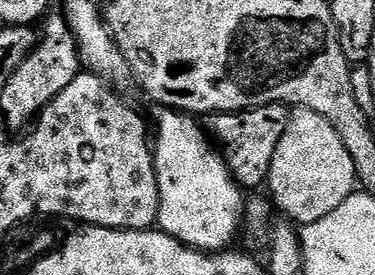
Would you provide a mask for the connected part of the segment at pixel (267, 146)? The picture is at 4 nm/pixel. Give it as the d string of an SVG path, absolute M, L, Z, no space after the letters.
M267 104L261 108L248 108L245 112L222 112L207 117L207 131L218 145L228 163L229 172L241 189L249 190L259 184L261 187L267 181L270 162L274 162L274 150L278 150L278 142L282 142L289 115L285 105Z

